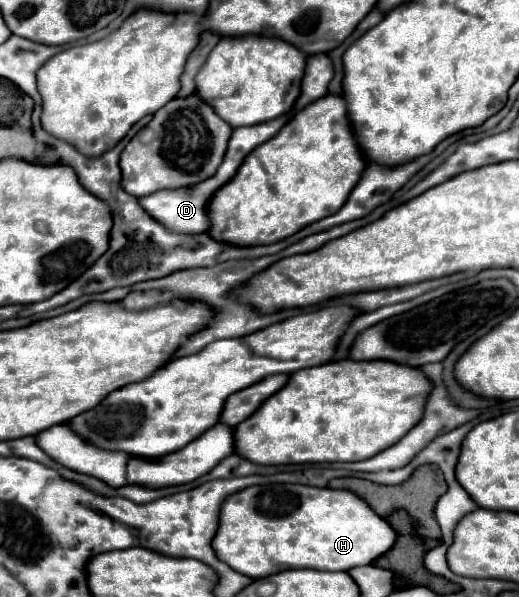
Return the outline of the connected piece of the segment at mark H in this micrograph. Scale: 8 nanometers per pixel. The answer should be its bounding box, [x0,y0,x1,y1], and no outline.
[213,483,395,579]

